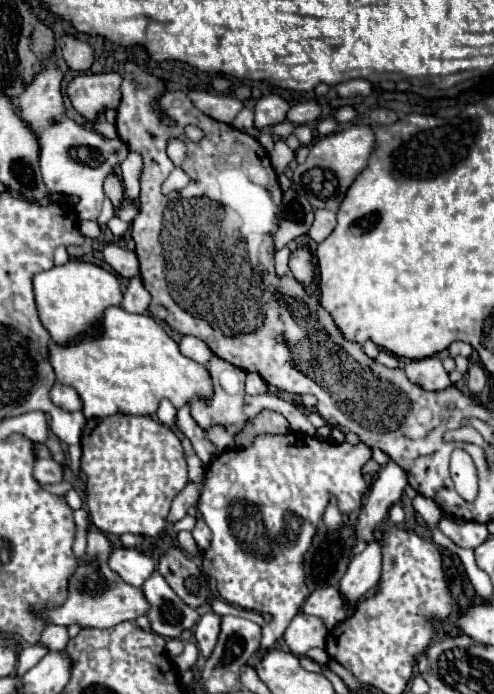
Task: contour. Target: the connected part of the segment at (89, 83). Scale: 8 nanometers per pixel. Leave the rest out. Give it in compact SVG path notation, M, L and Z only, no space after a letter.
M79 74L67 84L67 98L71 106L85 118L95 120L103 110L117 110L121 102L121 74Z

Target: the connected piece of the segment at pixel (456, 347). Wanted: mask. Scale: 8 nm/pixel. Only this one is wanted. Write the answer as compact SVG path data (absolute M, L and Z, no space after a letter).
M453 342L453 344L449 346L449 354L451 354L453 358L455 358L455 356L465 356L465 358L469 358L471 352L473 352L473 348L471 348L471 344L467 344L467 342Z

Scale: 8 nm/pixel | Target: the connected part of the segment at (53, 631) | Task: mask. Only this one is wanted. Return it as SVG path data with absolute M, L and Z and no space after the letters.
M49 624L41 634L41 644L51 652L63 650L67 646L67 642L69 642L69 634L67 634L67 628L63 628L63 626Z

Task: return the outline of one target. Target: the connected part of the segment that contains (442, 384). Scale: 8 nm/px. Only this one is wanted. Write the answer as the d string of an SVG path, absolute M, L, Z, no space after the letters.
M437 356L411 360L405 366L407 378L423 390L445 390L451 386L449 374L445 372L441 360Z

